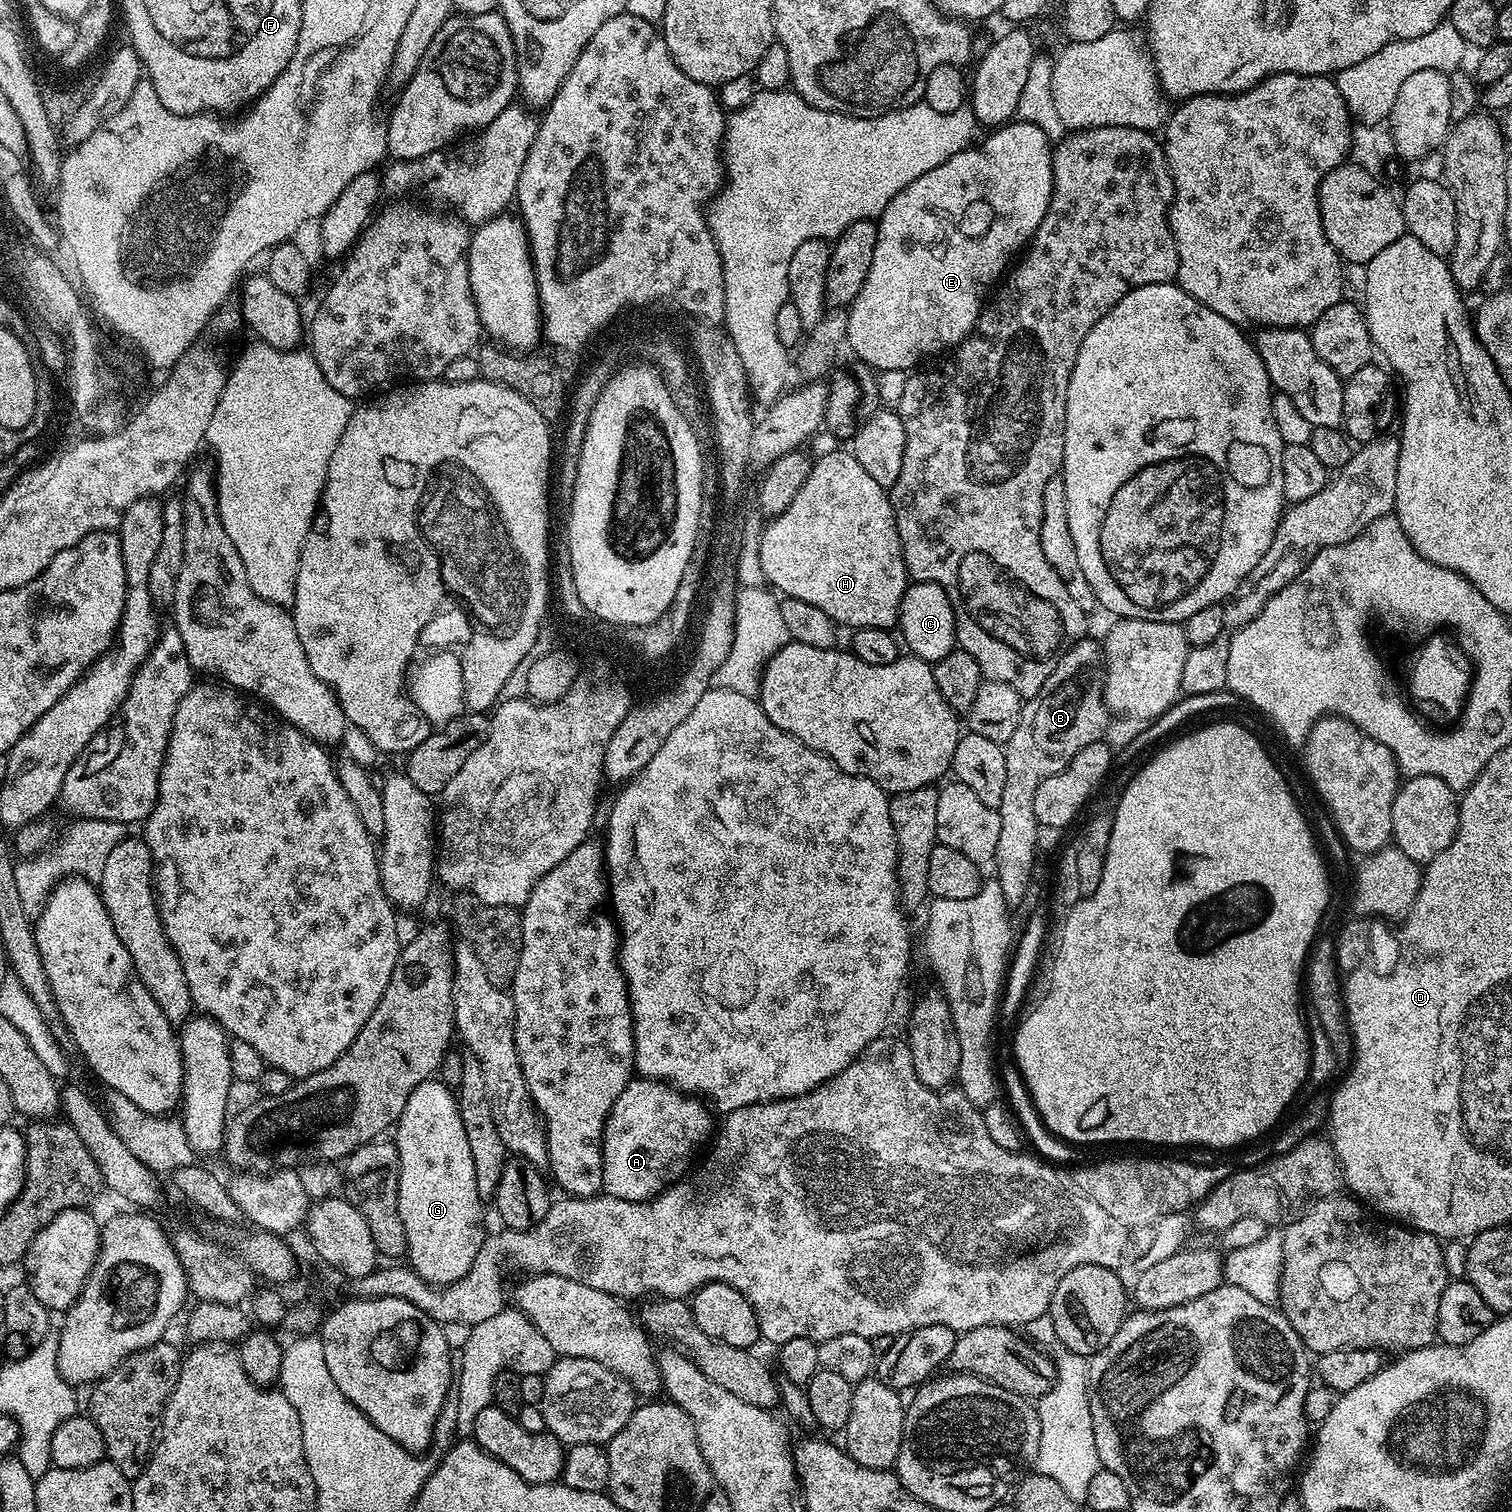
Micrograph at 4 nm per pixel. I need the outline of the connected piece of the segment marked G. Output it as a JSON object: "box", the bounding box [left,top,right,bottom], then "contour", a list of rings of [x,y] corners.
{"box":[394,1078,486,1284],"contour":[[[431,1078],[407,1097],[405,1109],[394,1125],[394,1143],[400,1159],[398,1214],[406,1230],[406,1260],[412,1271],[428,1284],[453,1284],[470,1270],[486,1239],[484,1212],[480,1209],[482,1201],[474,1182],[474,1158],[470,1158],[470,1142],[466,1142],[466,1130],[458,1114],[453,1089]]]}

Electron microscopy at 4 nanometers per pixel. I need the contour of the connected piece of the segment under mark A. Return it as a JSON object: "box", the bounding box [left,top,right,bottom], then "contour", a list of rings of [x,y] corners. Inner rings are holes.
{"box":[603,1078,713,1202],"contour":[[[647,1078],[629,1080],[604,1123],[603,1191],[609,1196],[635,1202],[659,1196],[665,1188],[679,1181],[693,1167],[692,1159],[700,1144],[707,1145],[713,1139],[713,1113],[710,1108],[708,1113],[707,1107],[703,1099],[685,1094],[671,1084]]]}

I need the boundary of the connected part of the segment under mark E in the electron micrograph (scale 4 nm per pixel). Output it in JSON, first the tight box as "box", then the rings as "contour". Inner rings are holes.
{"box":[847,122,1053,372],"contour":[[[1009,122],[997,127],[993,132],[996,133],[993,136],[986,137],[981,148],[969,146],[964,151],[954,154],[954,158],[934,166],[934,170],[922,174],[922,178],[910,182],[892,199],[886,206],[886,210],[880,213],[876,225],[878,246],[874,246],[874,262],[870,262],[870,274],[866,274],[866,282],[862,286],[862,290],[856,295],[855,300],[852,301],[847,309],[847,347],[856,351],[857,361],[863,362],[871,369],[879,370],[880,372],[912,370],[919,365],[916,364],[919,360],[924,360],[927,356],[932,356],[935,352],[942,351],[943,348],[948,348],[947,350],[955,349],[962,339],[962,332],[955,328],[960,316],[975,318],[980,315],[986,303],[986,297],[989,295],[988,287],[992,283],[995,285],[1005,275],[1006,269],[1013,263],[1014,257],[1031,241],[1032,236],[1038,230],[1038,226],[1048,209],[1048,204],[1052,201],[1053,145],[1050,143],[1048,135],[1042,130],[1038,130],[1036,124]]]}

